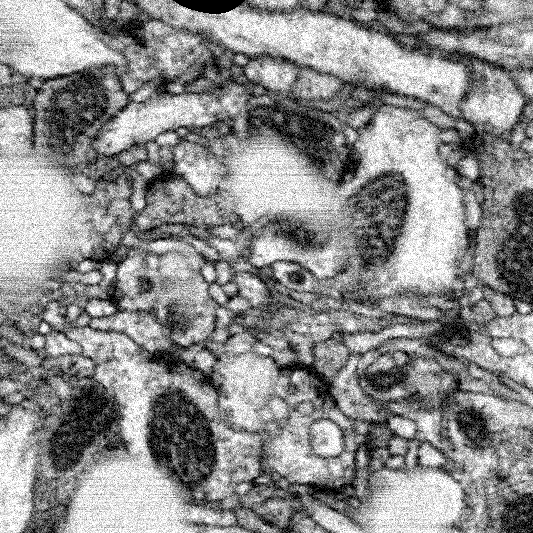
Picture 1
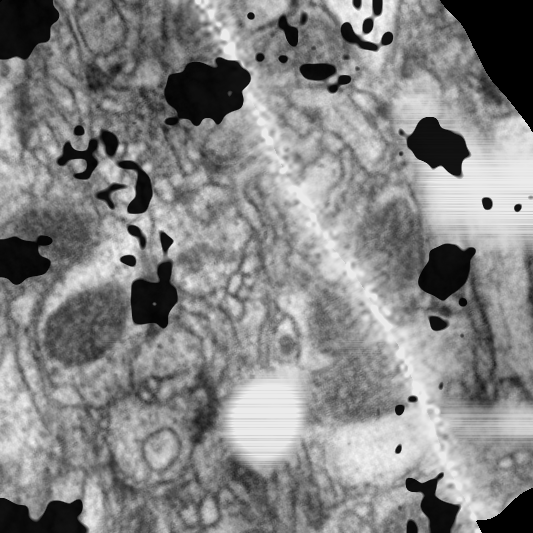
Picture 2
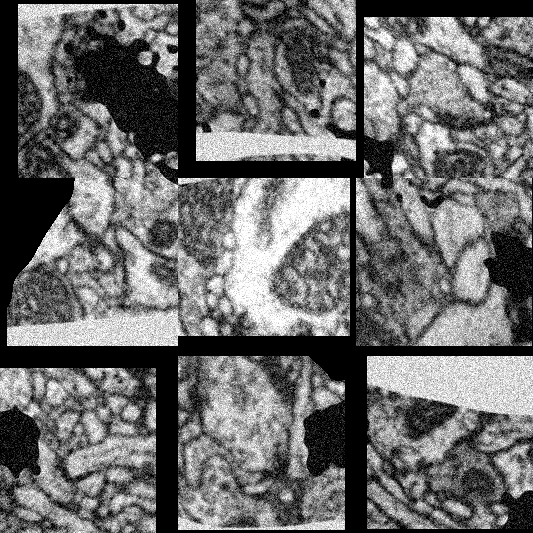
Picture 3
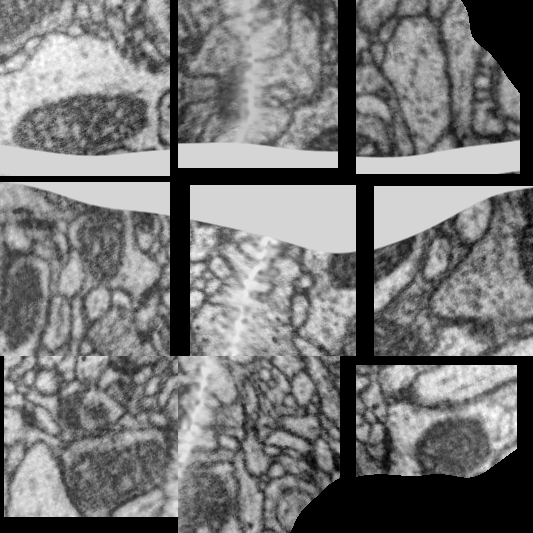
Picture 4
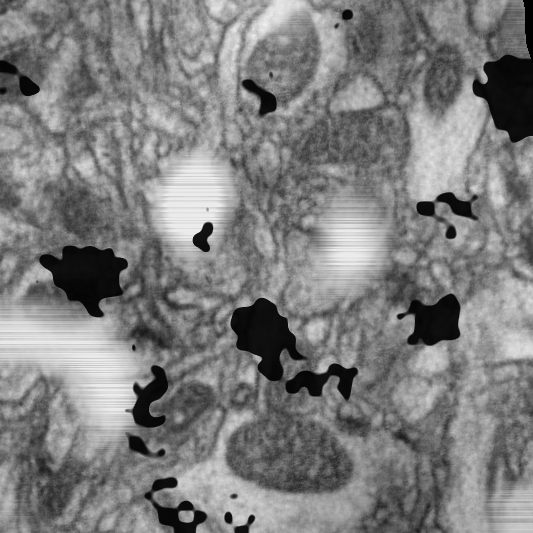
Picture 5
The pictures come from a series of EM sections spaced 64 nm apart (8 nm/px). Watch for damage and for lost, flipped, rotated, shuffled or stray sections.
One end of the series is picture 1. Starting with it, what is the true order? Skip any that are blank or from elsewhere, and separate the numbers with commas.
1, 2, 4, 5, 3

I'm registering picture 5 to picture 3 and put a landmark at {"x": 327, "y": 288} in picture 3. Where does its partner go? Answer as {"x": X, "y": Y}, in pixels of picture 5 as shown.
{"x": 296, "y": 438}

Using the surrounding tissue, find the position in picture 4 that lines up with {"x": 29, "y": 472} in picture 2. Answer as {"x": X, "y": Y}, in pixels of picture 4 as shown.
{"x": 409, "y": 40}

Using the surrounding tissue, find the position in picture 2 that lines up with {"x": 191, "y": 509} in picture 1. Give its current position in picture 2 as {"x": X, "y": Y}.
{"x": 33, "y": 366}

